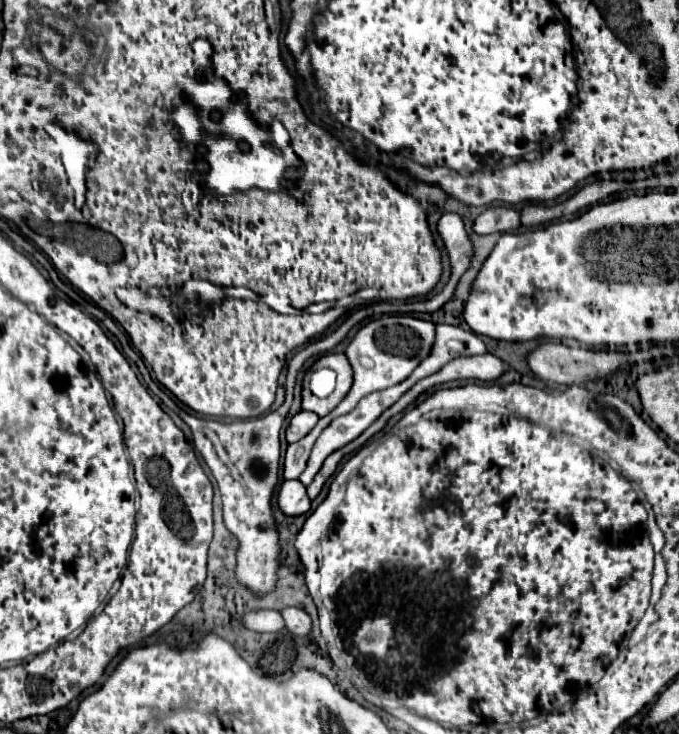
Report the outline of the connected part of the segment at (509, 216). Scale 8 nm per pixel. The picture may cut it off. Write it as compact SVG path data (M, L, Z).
M487 208L473 224L473 232L487 236L493 232L515 232L521 226L519 212L513 208Z

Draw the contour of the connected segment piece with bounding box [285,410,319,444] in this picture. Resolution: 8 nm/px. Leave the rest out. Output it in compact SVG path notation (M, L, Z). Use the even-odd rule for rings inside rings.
M305 410L297 412L297 414L291 418L289 428L287 428L287 434L285 434L287 442L291 444L291 442L301 440L301 438L317 424L317 420L319 420L319 416L313 414L313 412L305 412Z

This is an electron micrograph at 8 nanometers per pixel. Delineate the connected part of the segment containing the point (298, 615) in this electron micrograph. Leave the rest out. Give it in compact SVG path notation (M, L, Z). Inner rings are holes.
M283 608L281 616L285 620L285 626L289 626L289 632L295 636L307 636L311 632L311 618L301 608Z

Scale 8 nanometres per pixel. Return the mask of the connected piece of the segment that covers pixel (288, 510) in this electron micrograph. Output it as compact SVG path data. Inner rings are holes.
M299 480L283 482L277 494L277 504L283 514L287 516L299 516L305 514L311 508L311 500L307 498L305 486Z

